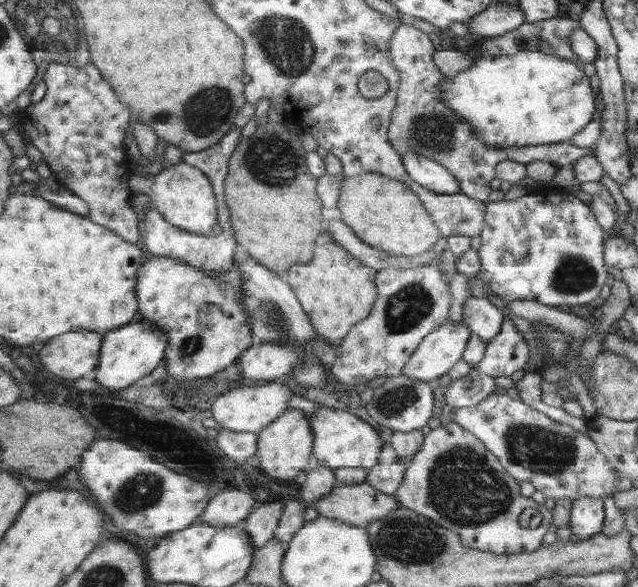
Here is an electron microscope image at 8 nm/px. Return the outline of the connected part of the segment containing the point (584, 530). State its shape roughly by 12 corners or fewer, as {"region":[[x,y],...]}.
{"region":[[579,497],[569,513],[569,541],[602,529],[602,499]]}

